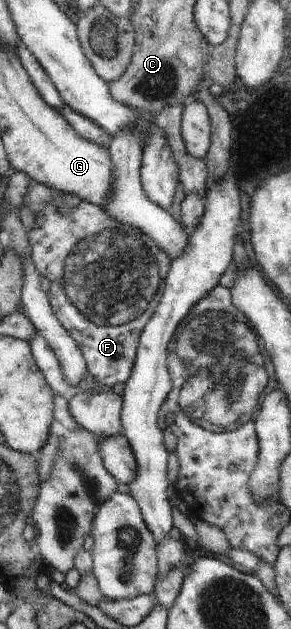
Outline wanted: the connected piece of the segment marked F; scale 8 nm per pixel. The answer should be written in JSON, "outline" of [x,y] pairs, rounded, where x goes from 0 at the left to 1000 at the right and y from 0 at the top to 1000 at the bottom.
{"outline":[[[271,316],[254,329],[244,329],[227,339],[213,339],[189,323],[155,323],[144,332],[117,340],[113,361],[89,369],[89,380],[103,394],[103,412],[124,426],[124,431],[151,442],[168,445],[168,459],[158,463],[158,472],[175,488],[182,502],[210,514],[210,518],[230,526],[230,531],[251,539],[261,552],[285,564],[296,576],[302,593],[330,604],[340,612],[423,614],[436,599],[447,596],[454,579],[464,569],[467,550],[474,548],[474,534],[491,525],[498,514],[512,509],[529,486],[550,475],[550,458],[564,455],[564,442],[584,415],[574,405],[540,391],[536,385],[519,382],[512,374],[495,369],[399,351],[378,345],[340,326],[282,320]]]}

